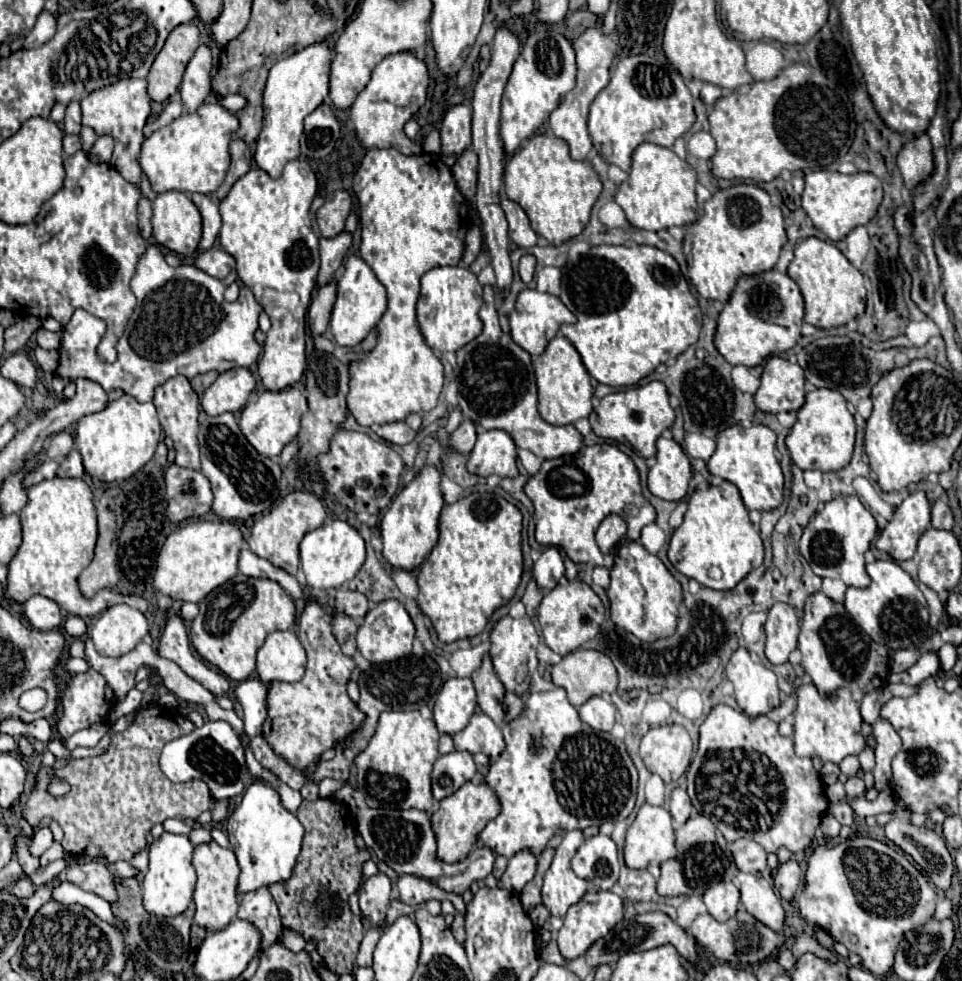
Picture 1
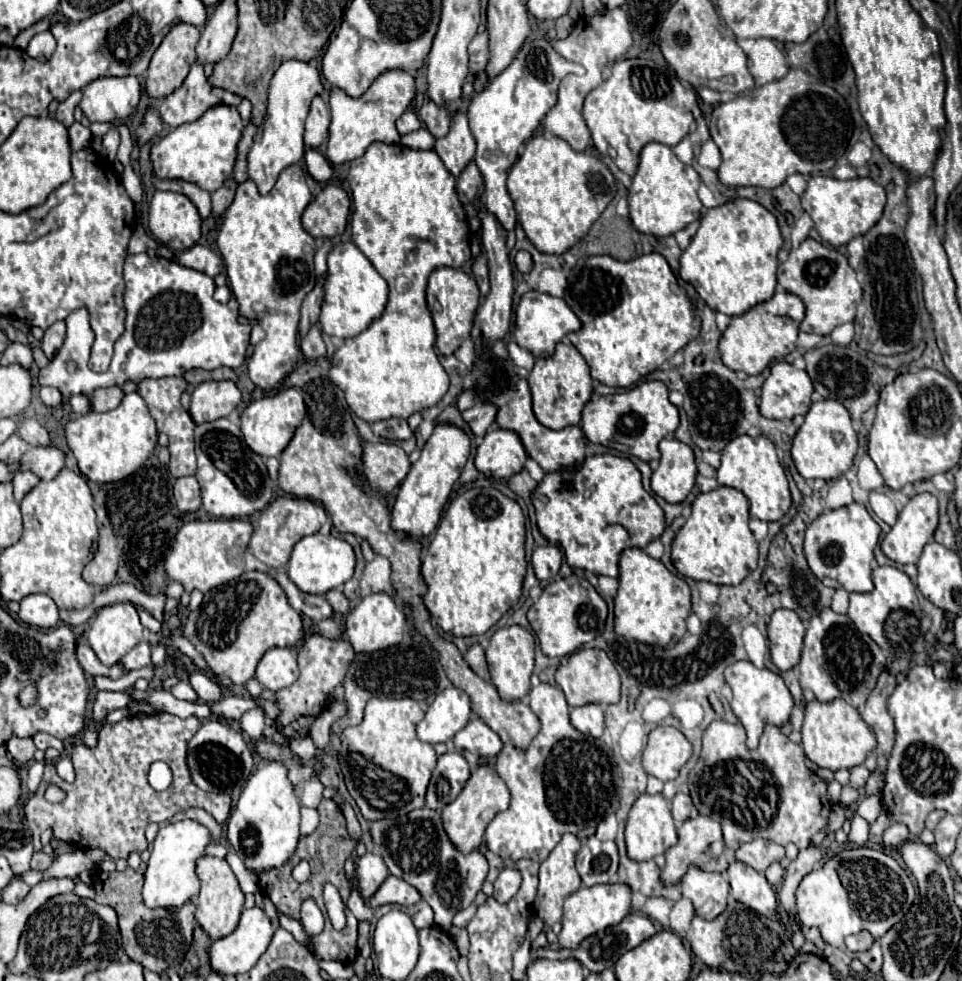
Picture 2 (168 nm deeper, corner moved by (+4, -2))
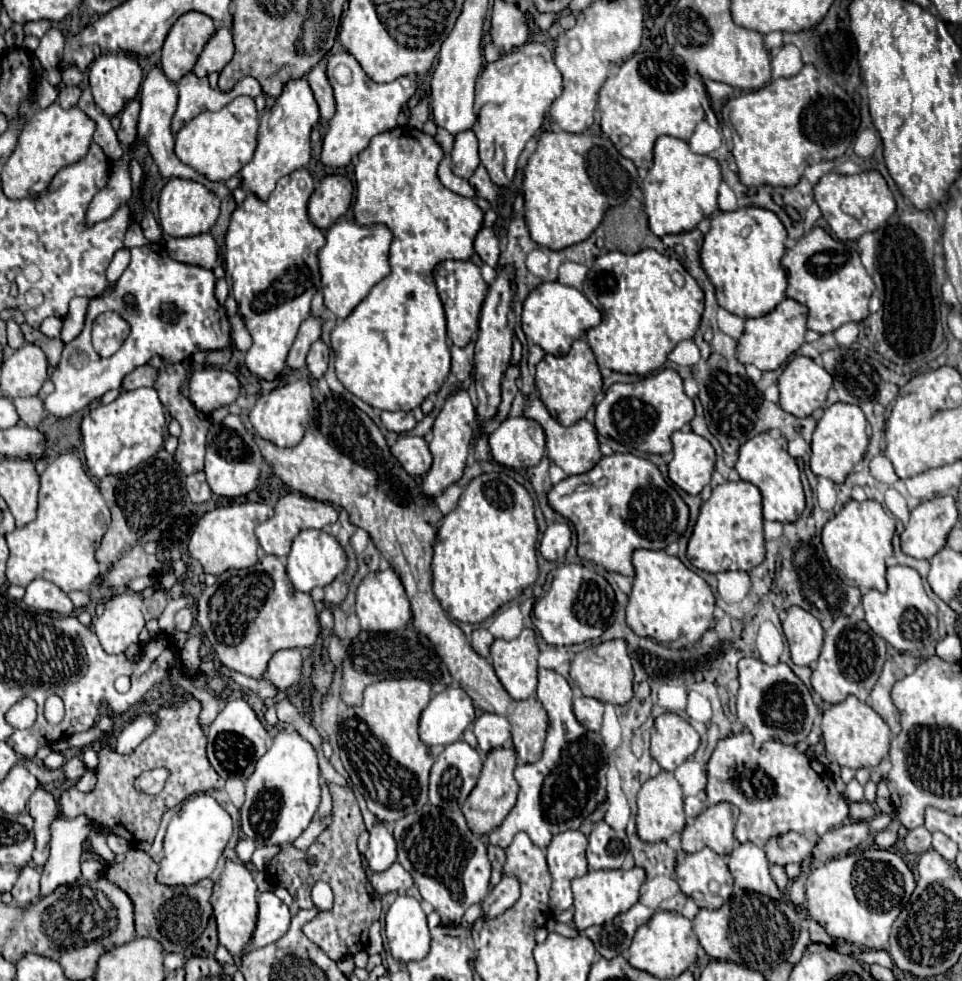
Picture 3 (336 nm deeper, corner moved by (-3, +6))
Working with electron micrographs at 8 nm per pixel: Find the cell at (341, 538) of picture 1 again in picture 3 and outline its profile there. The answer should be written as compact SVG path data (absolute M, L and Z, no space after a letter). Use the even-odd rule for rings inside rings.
M304 530L292 542L286 570L288 570L288 578L294 586L294 590L310 592L316 586L322 586L322 588L328 586L338 574L346 572L346 566L348 566L346 552L332 534L328 534L324 530Z

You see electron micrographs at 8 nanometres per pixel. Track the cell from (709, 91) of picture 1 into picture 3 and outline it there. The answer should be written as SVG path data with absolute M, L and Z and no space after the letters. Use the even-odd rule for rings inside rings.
M704 80L706 84L706 92L710 96L712 102L720 102L720 100L726 100L732 96L734 88L728 86L728 84L722 84L722 82L714 82L714 80Z

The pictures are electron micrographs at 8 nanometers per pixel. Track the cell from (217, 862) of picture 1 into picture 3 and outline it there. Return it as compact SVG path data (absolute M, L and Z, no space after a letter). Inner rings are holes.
M226 858L222 874L214 882L210 902L212 902L214 918L218 924L220 944L226 946L232 956L240 956L246 950L246 942L252 936L252 930L256 926L256 910L258 910L258 906L256 906L256 882L254 882L250 870L244 868L244 864Z

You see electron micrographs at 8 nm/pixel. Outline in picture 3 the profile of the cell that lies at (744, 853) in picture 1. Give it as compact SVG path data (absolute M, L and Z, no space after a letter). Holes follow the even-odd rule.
M786 832L780 836L768 838L764 844L764 852L770 864L782 864L782 866L790 862L802 864L806 858L810 858L812 844L796 832Z

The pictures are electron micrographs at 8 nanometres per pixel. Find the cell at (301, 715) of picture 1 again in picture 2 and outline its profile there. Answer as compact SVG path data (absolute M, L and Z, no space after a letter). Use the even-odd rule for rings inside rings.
M313 634L305 638L303 646L299 648L299 678L295 684L283 688L277 692L277 704L281 708L281 714L277 718L277 728L287 738L299 738L305 736L313 718L323 712L327 706L327 696L335 686L343 682L343 676L347 672L347 666L351 658L355 656L349 640L327 640L319 634Z

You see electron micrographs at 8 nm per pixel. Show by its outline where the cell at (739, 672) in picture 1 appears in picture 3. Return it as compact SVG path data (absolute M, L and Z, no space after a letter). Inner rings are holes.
M742 658L738 662L738 672L738 720L752 732L754 746L760 748L768 740L778 740L784 744L802 742L812 728L818 708L812 702L808 688L794 676L788 664L780 662L776 666L766 666L762 660Z

